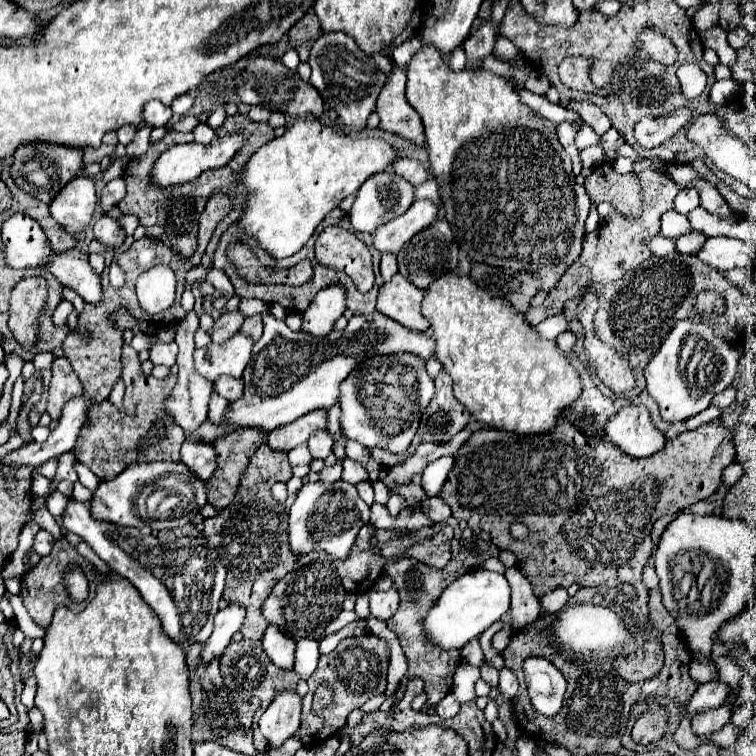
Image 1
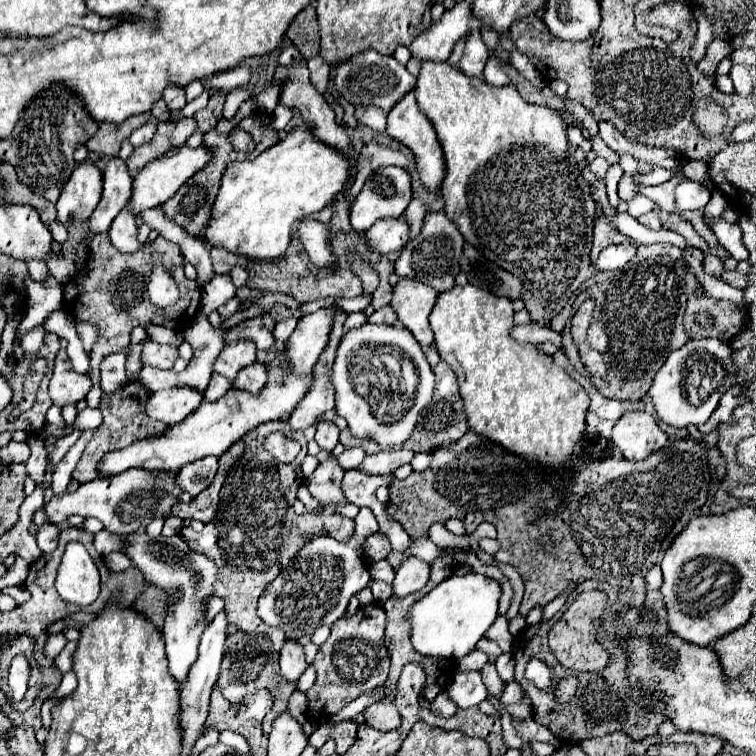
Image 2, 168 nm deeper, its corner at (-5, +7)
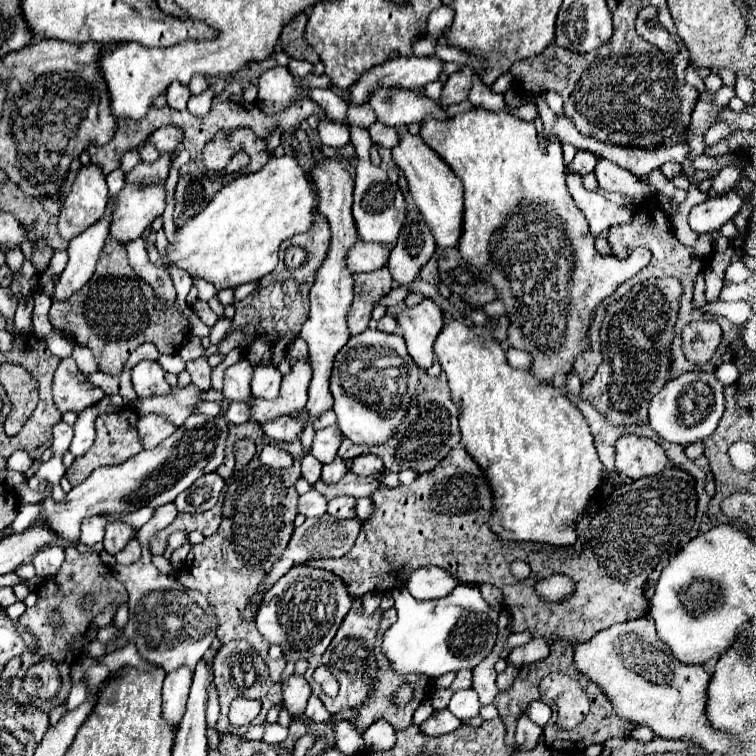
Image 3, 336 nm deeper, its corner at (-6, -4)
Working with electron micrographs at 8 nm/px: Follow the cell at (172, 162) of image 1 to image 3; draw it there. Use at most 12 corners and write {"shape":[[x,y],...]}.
{"shape":[[126,184],[108,202],[110,236],[140,238],[164,212],[162,184]]}

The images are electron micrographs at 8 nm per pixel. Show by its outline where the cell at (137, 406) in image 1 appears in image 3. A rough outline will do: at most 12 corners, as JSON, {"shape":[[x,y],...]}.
{"shape":[[118,410],[96,418],[94,446],[68,468],[72,486],[94,468],[142,450],[138,414]]}

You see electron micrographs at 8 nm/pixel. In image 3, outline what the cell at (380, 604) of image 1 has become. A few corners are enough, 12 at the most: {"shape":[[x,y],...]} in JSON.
{"shape":[[438,566],[414,570],[406,584],[416,600],[444,598],[460,580]]}

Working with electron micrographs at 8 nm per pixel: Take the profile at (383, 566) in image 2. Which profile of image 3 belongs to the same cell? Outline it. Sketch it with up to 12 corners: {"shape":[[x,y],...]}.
{"shape":[[478,586],[392,590],[382,654],[398,676],[476,668],[500,612]]}

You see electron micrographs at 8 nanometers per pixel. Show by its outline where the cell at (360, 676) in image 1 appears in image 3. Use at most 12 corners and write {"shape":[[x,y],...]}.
{"shape":[[360,600],[332,644],[307,660],[304,677],[326,665],[340,682],[322,696],[331,715],[362,704],[374,684],[382,612],[366,616]]}

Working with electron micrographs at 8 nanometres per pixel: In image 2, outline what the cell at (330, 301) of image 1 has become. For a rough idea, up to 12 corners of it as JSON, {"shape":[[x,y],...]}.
{"shape":[[335,307],[299,319],[289,367],[309,373],[327,347]]}

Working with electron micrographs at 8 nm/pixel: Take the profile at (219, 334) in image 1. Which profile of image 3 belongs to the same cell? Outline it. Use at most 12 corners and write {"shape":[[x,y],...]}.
{"shape":[[194,384],[136,402],[140,416],[158,414],[180,426],[200,402]]}

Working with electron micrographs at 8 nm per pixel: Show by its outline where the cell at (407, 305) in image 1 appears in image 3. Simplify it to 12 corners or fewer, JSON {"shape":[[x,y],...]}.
{"shape":[[426,298],[398,316],[408,354],[422,370],[434,364],[444,328],[438,304]]}

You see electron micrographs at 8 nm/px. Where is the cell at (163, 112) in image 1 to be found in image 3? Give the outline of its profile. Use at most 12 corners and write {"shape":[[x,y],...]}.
{"shape":[[170,84],[168,106],[184,110],[190,90],[184,84]]}

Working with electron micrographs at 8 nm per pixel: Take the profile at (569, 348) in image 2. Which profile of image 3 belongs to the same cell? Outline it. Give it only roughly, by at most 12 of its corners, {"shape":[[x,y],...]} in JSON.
{"shape":[[682,284],[610,304],[580,396],[614,426],[648,422],[666,384]]}

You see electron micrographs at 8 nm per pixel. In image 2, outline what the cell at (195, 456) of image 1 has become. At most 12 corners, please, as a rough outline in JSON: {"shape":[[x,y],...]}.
{"shape":[[217,457],[183,465],[183,489],[195,497],[213,481]]}

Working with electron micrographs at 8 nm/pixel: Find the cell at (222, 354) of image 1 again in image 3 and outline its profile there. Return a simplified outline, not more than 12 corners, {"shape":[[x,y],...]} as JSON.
{"shape":[[240,360],[226,370],[224,398],[244,402],[252,396],[252,366]]}

